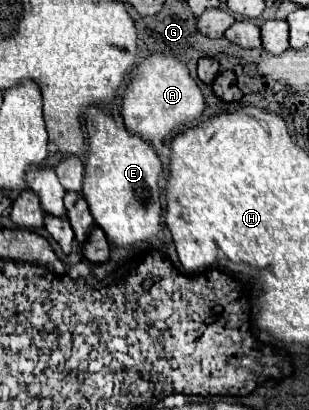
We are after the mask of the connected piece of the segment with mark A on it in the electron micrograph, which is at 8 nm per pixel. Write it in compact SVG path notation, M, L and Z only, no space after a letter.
M152 53L134 67L122 95L122 117L126 129L138 133L146 141L168 139L196 121L204 111L204 97L198 83L190 77L188 67L172 55Z

